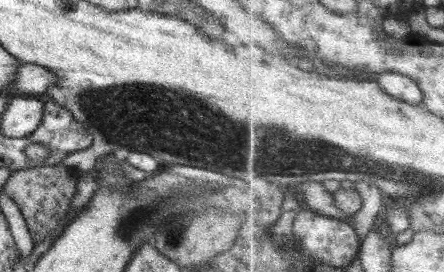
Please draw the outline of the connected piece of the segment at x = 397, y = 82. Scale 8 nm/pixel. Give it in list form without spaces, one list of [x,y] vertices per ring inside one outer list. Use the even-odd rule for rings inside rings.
[[[397,71],[377,75],[377,79],[385,91],[395,98],[406,100],[411,104],[421,104],[425,100],[425,91],[415,79]]]

